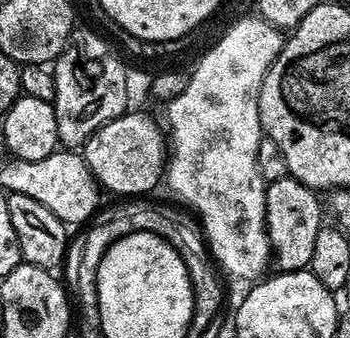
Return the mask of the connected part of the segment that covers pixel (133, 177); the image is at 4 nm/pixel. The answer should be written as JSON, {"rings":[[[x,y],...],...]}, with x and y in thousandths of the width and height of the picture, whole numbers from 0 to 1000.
{"rings":[[[363,328],[297,364],[231,432],[234,464],[306,574],[340,571],[340,586],[383,589],[391,571],[429,571],[457,547],[480,473],[480,405],[466,373],[451,370],[417,334]]]}

